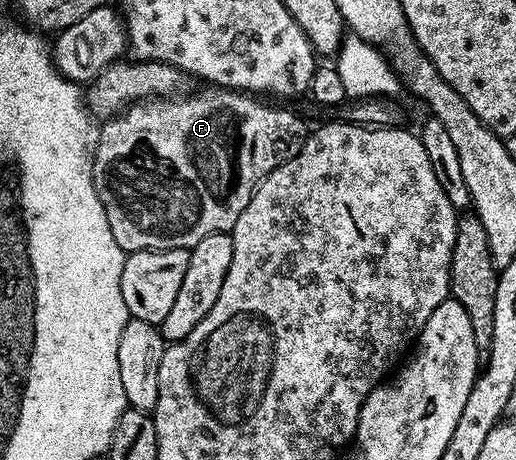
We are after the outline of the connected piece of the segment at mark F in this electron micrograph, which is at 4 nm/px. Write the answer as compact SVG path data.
M204 89L189 98L133 104L99 127L92 187L98 192L98 200L102 200L102 208L106 208L106 224L110 224L114 240L118 240L125 252L188 250L196 246L202 236L231 231L261 180L274 172L274 168L296 158L309 136L310 126L290 110L266 106L262 103L265 101L244 92Z

